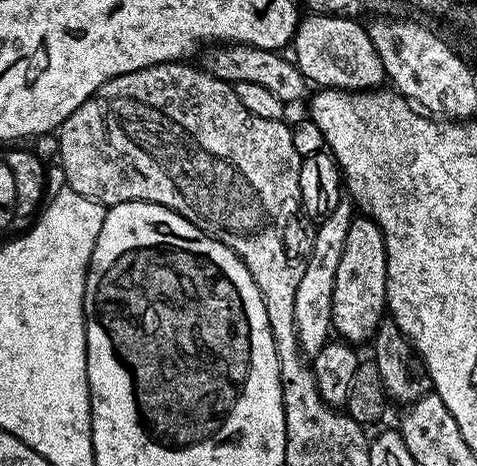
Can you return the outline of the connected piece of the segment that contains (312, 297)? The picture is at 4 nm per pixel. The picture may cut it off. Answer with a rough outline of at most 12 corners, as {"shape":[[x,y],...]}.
{"shape":[[342,198],[315,225],[294,297],[300,351],[333,335],[334,274],[354,219]]}

